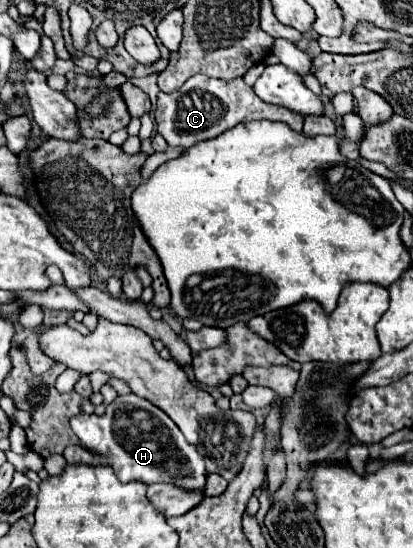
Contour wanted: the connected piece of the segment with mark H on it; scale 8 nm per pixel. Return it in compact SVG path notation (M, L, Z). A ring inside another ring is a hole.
M136 395L114 399L103 415L76 415L70 419L70 427L82 443L82 449L72 447L74 461L78 463L108 465L122 481L138 479L146 485L174 483L202 489L206 483L206 465L196 447L184 439L182 431L162 409ZM90 451L96 451L98 455Z

